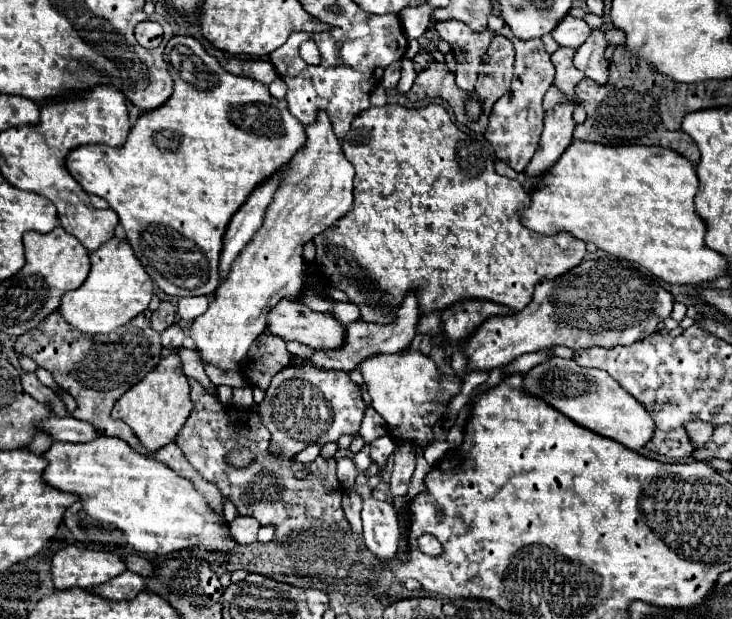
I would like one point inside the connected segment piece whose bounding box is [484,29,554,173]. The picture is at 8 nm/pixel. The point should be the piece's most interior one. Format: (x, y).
(515, 125)

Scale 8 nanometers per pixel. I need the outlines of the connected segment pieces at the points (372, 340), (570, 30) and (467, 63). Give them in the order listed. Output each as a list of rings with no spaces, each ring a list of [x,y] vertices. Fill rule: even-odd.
[[[408,293],[404,299],[398,319],[392,325],[376,325],[376,323],[364,323],[364,321],[354,321],[348,323],[348,339],[340,349],[334,351],[314,351],[310,363],[318,365],[320,369],[342,369],[342,371],[354,371],[360,367],[362,361],[374,355],[390,355],[406,349],[406,345],[414,339],[416,333],[416,323],[420,321],[420,311],[418,311],[418,299],[414,293]]]
[[[566,15],[558,27],[552,31],[552,37],[562,45],[562,47],[572,47],[578,49],[592,33],[592,27],[584,19],[574,19],[572,15]]]
[[[440,21],[434,23],[436,33],[446,39],[456,57],[456,83],[460,89],[474,89],[476,83],[476,67],[480,65],[480,57],[486,53],[490,39],[496,35],[492,29],[472,31],[462,21]]]

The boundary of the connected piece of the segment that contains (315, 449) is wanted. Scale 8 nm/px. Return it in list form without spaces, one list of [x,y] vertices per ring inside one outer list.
[[[312,443],[312,445],[308,445],[302,453],[298,453],[296,455],[296,461],[300,461],[300,463],[312,463],[318,455],[320,455],[320,445],[316,445],[316,443]]]

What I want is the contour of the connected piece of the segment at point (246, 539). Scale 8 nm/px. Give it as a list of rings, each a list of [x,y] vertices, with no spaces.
[[[238,515],[232,523],[230,523],[230,529],[232,529],[232,535],[238,543],[242,545],[250,545],[256,541],[256,535],[258,535],[258,529],[260,529],[260,523],[252,517],[242,517]]]

